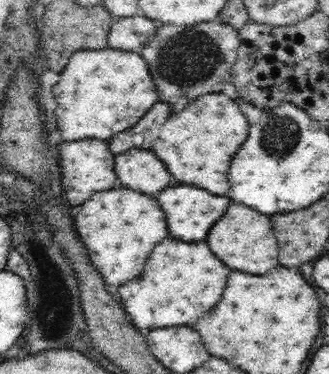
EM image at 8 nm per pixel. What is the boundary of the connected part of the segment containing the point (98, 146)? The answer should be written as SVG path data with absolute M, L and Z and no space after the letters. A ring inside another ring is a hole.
M86 139L74 143L60 143L60 165L62 165L62 187L66 191L66 199L70 205L80 205L90 199L96 191L106 191L114 187L114 155L106 141Z

